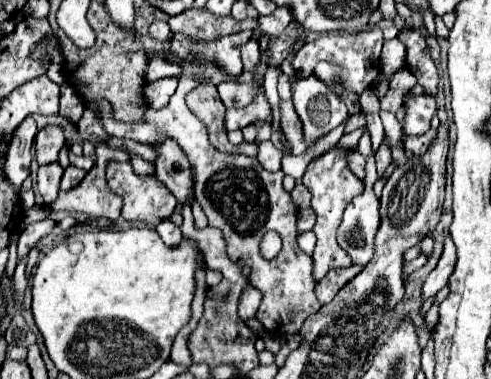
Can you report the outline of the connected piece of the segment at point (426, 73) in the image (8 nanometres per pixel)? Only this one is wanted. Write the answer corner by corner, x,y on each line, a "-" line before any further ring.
406,29
398,33
398,39
406,43
406,64
408,69
418,77
418,83
426,87
428,95
436,93
438,71
432,57
426,53
426,39
416,29

